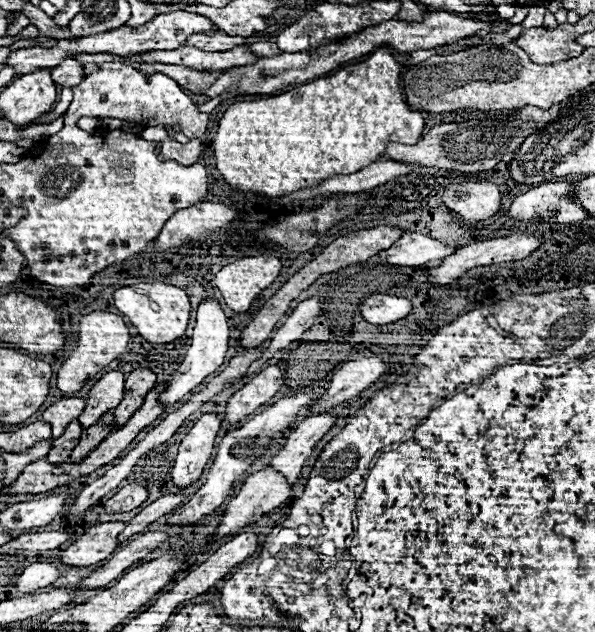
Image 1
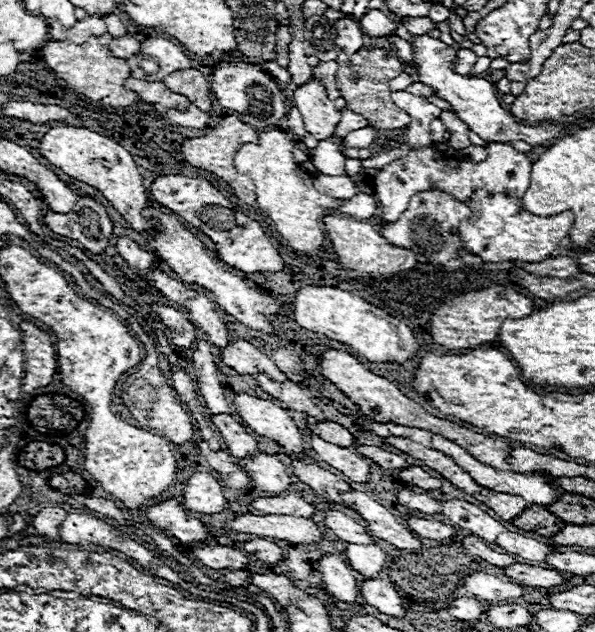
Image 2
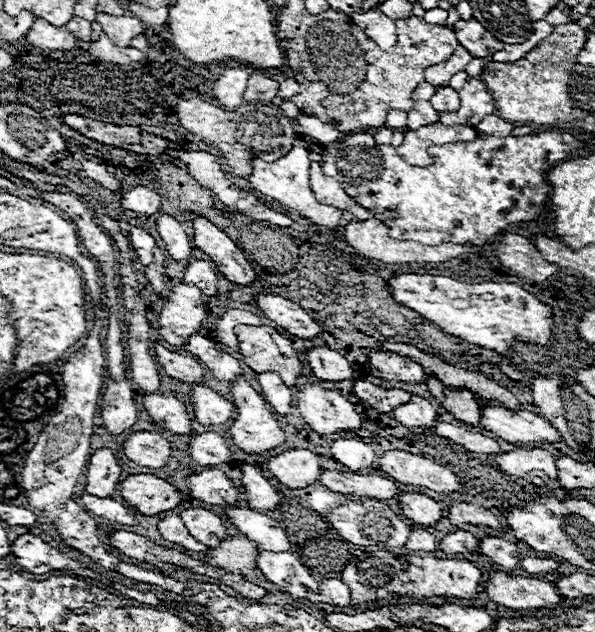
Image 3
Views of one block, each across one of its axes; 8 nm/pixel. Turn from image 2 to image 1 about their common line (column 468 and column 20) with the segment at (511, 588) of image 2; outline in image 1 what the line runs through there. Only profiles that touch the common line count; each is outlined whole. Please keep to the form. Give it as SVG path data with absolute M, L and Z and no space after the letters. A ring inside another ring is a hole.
M34 562L34 564L26 566L26 570L22 570L22 574L20 574L20 578L14 586L22 594L30 594L38 588L50 586L58 576L60 574L58 574L56 564L52 564L52 562Z

